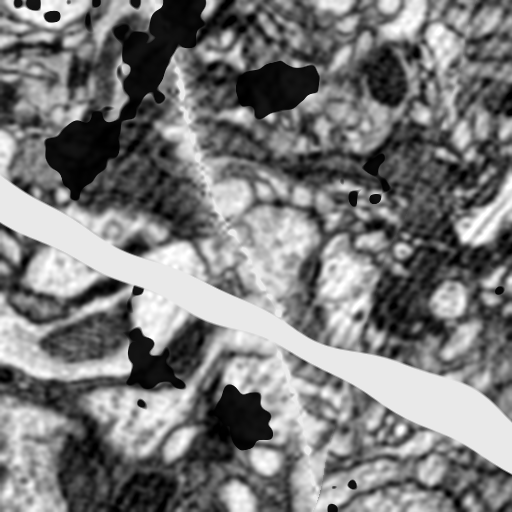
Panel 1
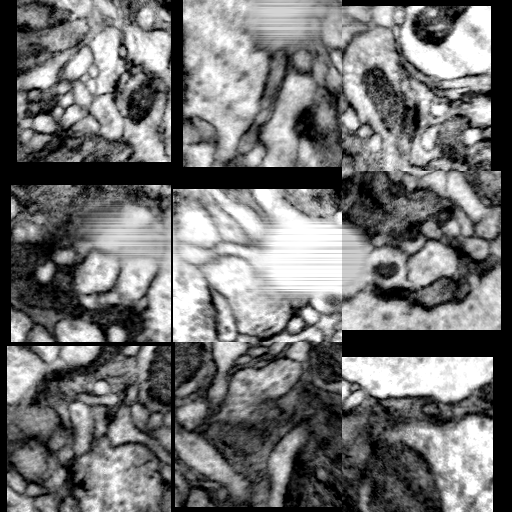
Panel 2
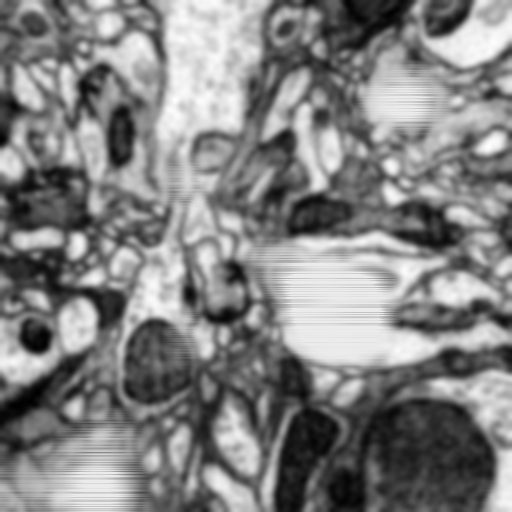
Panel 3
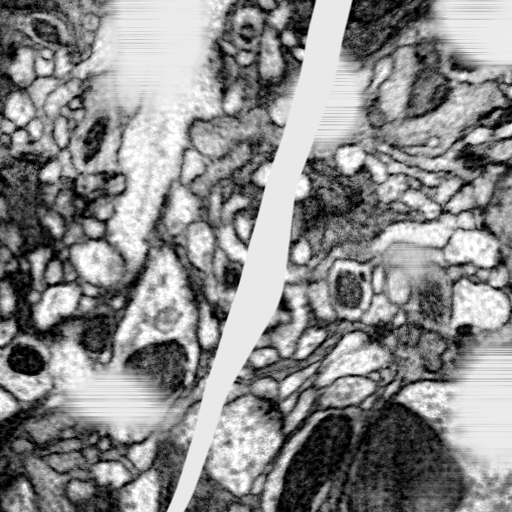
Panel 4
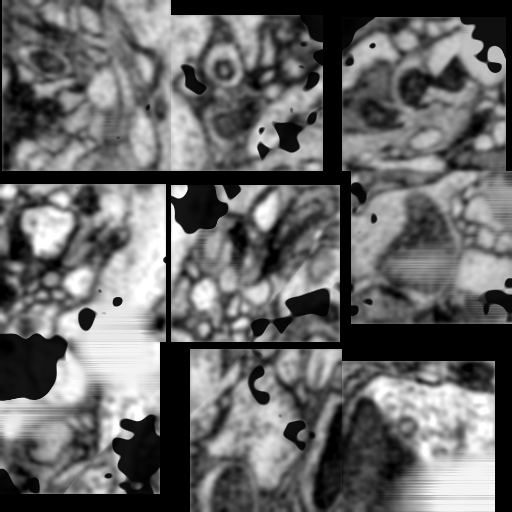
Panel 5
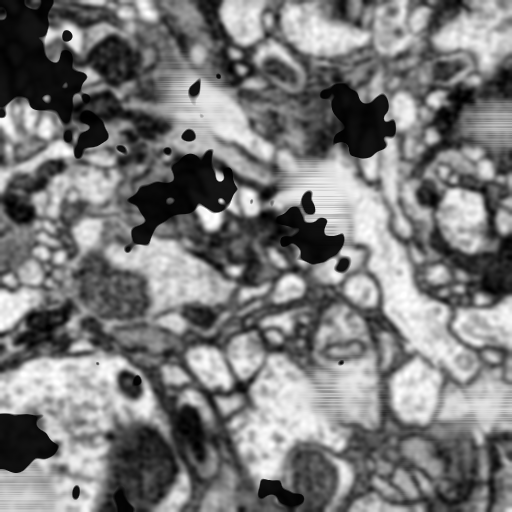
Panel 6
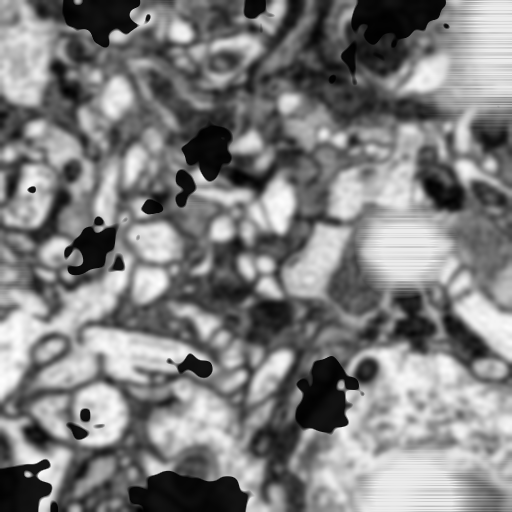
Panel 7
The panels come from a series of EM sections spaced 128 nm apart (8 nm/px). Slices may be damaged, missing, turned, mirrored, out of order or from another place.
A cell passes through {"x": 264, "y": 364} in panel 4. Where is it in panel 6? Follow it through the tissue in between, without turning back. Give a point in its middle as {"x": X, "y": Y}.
{"x": 273, "y": 337}

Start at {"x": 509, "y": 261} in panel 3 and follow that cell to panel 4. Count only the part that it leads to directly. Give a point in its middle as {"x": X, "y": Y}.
{"x": 498, "y": 278}

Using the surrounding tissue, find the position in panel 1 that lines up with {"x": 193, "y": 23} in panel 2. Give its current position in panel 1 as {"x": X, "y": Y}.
{"x": 342, "y": 14}

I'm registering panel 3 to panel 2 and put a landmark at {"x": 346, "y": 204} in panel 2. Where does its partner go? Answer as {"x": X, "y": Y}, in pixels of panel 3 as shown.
{"x": 336, "y": 201}

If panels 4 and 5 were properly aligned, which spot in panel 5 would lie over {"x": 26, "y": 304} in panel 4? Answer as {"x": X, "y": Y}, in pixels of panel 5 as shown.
{"x": 13, "y": 311}

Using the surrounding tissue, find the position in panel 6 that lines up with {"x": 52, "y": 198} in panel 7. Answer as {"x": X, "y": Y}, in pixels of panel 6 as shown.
{"x": 449, "y": 226}

